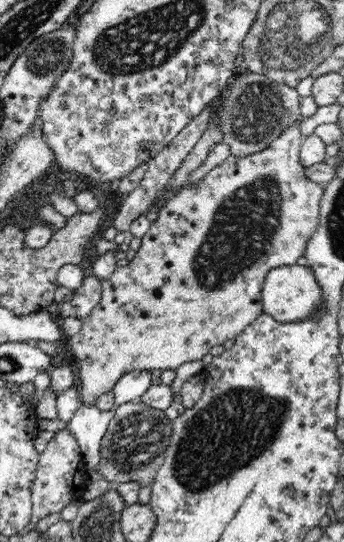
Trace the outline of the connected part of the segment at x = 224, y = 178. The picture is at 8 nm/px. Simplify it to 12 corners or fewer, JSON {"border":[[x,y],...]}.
{"border":[[300,121],[164,201],[65,341],[82,404],[264,314],[324,184]]}

